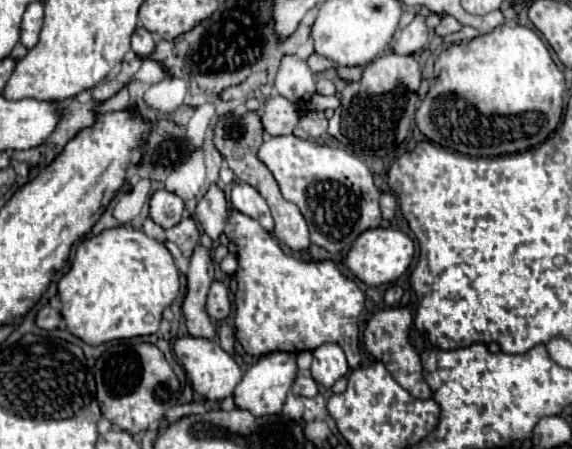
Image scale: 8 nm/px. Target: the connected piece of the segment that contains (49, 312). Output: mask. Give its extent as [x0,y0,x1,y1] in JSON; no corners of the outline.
[35,306,61,330]

